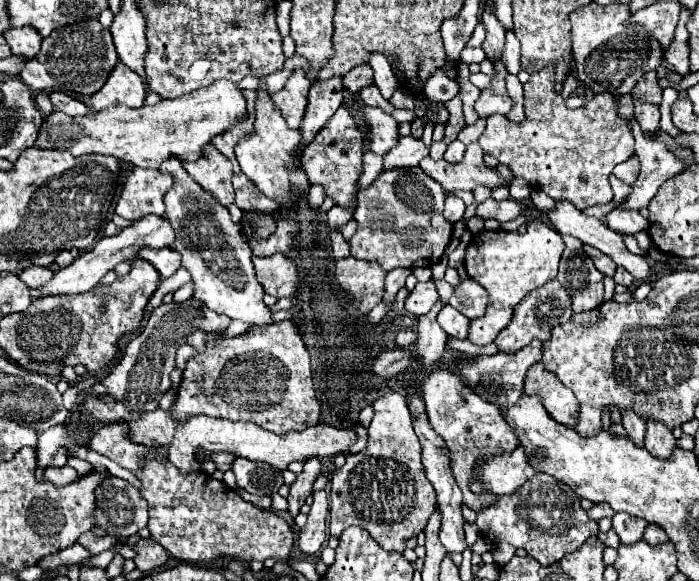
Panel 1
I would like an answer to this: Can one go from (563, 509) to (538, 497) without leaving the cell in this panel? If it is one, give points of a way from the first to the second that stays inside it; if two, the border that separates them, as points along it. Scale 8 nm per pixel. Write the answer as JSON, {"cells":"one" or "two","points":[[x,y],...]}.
{"cells":"one","points":[[552,500]]}

